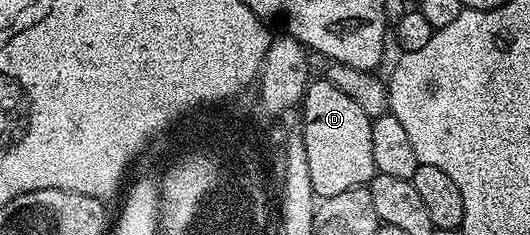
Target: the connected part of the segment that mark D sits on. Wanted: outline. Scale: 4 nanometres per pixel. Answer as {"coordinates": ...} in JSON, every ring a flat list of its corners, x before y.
{"coordinates":[[324,78,315,79,308,85,303,99,305,120,301,124,303,141,307,148,307,170,311,172,311,186,318,197,331,194,343,194,343,190,351,190,368,185,377,172,375,158,371,158,371,117,363,114,363,110,343,90]]}

